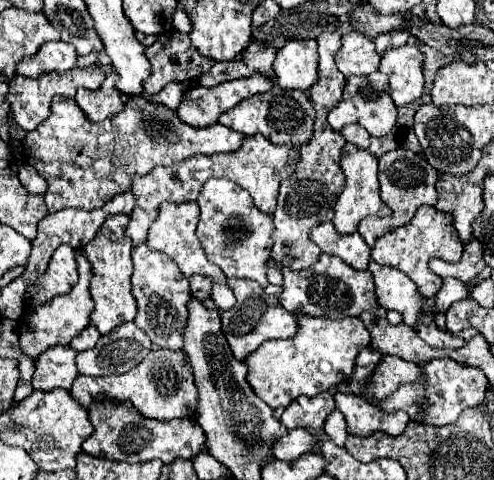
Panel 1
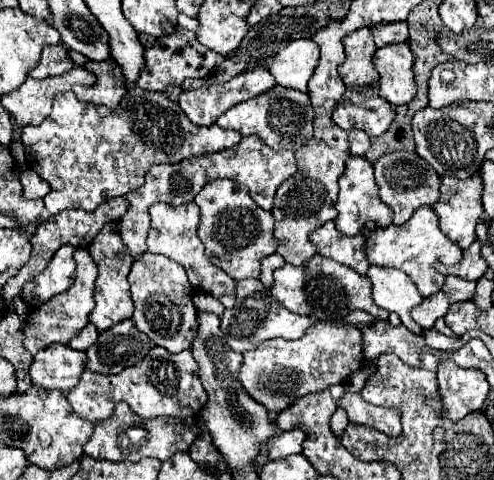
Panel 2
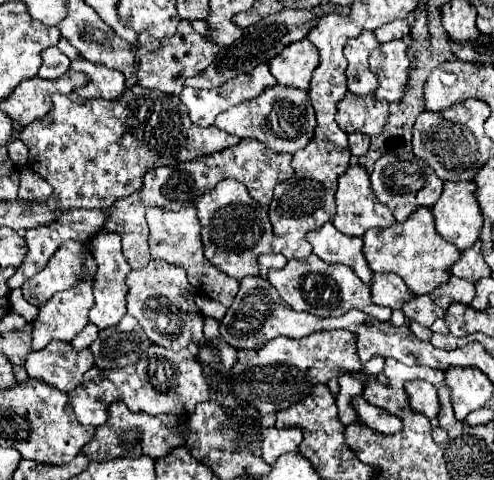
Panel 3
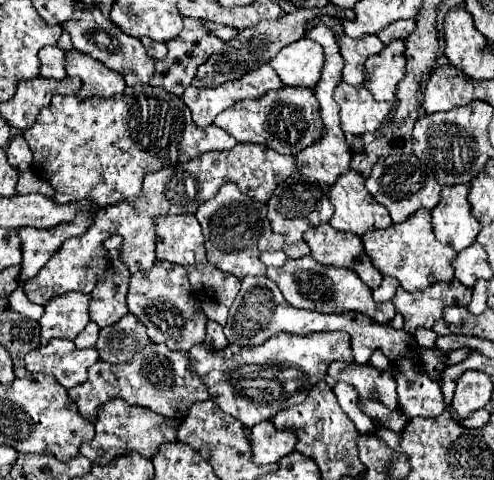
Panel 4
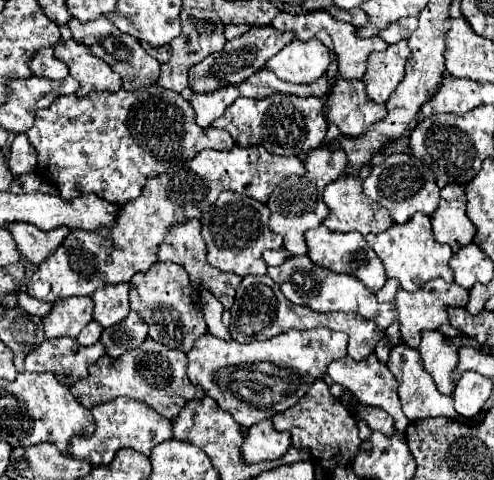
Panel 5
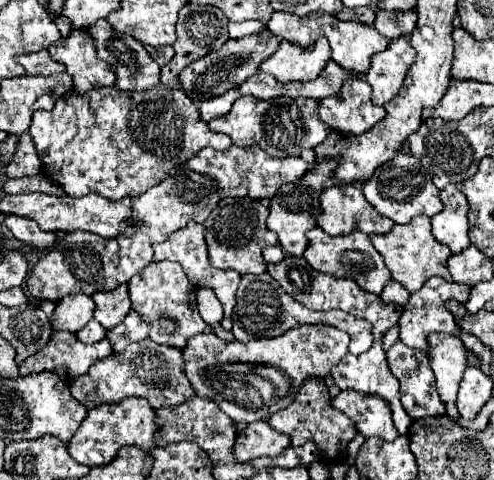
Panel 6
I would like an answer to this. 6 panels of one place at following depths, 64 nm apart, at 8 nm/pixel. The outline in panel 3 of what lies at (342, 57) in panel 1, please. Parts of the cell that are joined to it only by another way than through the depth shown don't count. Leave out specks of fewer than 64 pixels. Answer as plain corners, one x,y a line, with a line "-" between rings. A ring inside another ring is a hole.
362,32
356,38
350,38
344,46
344,56
348,58
346,84
348,90
360,96
372,94
378,88
378,76
368,68
368,56
376,50
378,42
374,32

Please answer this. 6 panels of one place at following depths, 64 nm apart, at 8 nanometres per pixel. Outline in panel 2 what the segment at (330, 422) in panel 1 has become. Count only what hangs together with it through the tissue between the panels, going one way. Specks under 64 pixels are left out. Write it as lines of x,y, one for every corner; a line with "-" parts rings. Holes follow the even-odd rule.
338,408
338,410
334,412
334,416
332,416
332,430
334,430
338,436
342,436
346,426
348,426
348,416
346,416
346,412
344,412
342,408

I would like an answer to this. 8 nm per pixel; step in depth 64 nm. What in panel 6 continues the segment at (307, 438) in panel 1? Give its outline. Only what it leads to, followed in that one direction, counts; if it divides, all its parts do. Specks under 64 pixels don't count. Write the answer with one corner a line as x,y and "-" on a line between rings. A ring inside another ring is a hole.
266,420
248,424
234,444
234,456
240,462
248,462
260,456
278,456
290,446
288,436
276,432

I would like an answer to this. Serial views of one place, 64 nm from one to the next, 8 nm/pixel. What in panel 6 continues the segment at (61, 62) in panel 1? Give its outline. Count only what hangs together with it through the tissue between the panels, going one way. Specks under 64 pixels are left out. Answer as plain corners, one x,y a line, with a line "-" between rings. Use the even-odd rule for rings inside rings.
40,50
40,52
34,52
34,54
24,54
24,56
18,58
18,62
24,64
26,74
32,74
32,76
52,76
52,74
66,72
64,64
54,62
48,56
48,50

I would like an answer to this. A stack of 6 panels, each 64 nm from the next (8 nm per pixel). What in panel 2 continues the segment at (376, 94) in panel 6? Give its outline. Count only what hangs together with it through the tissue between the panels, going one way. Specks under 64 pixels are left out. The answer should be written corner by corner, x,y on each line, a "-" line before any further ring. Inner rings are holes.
390,44
376,50
374,66
380,74
380,96
394,106
414,100
418,84
412,72
414,52
408,44

